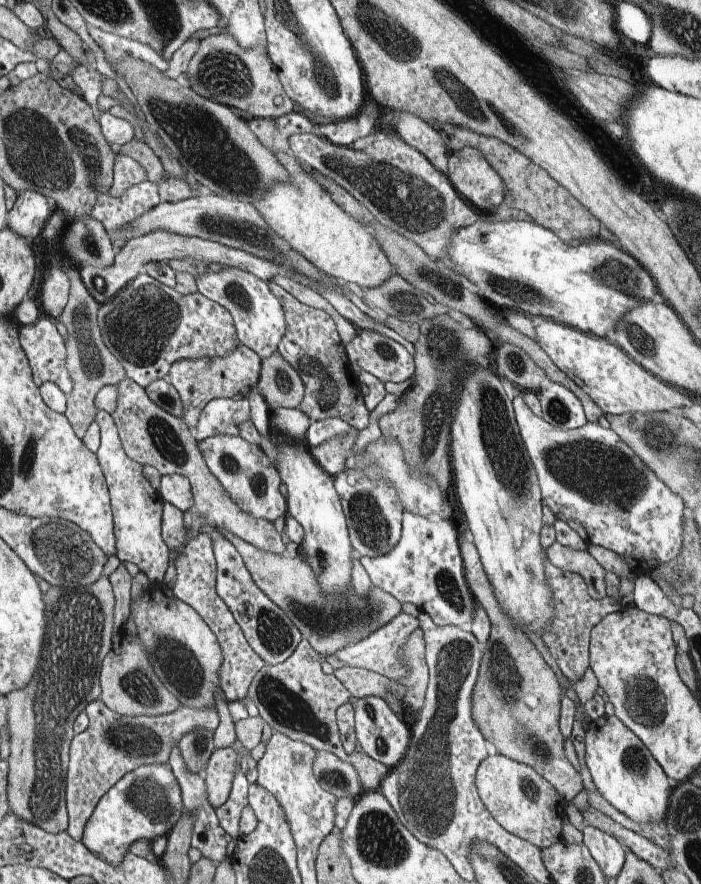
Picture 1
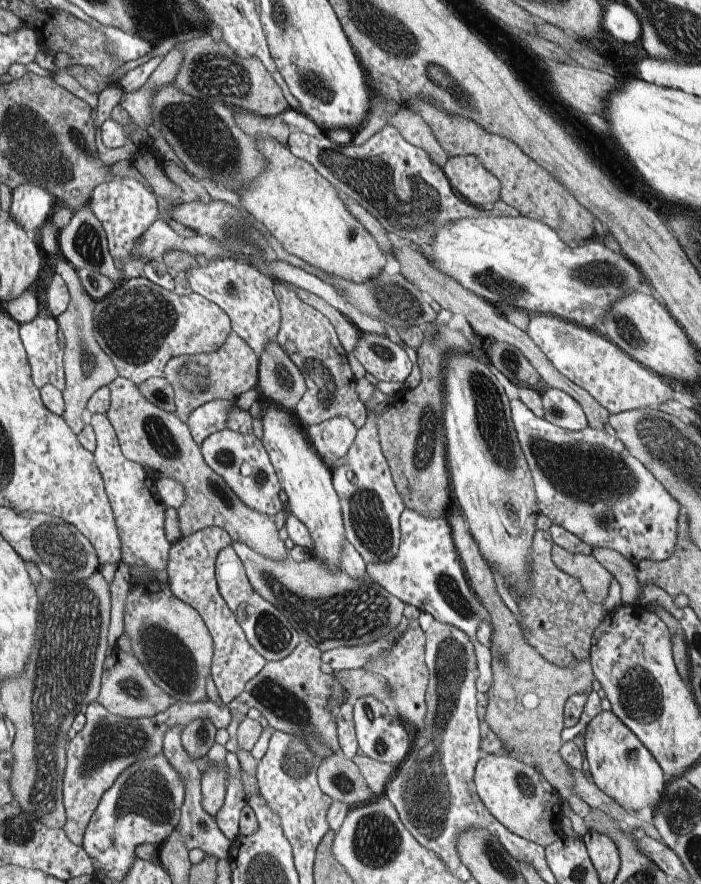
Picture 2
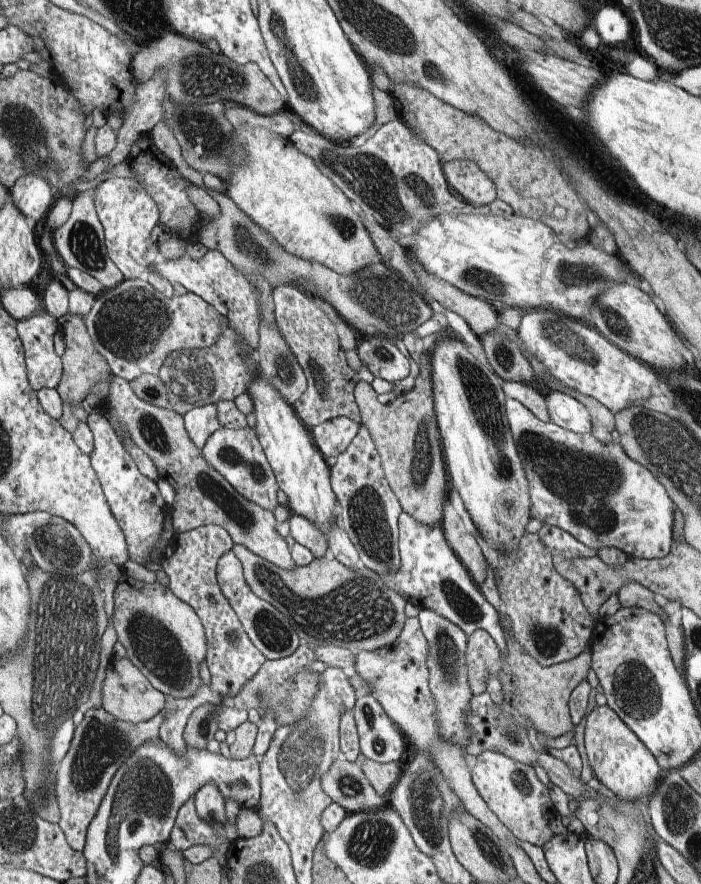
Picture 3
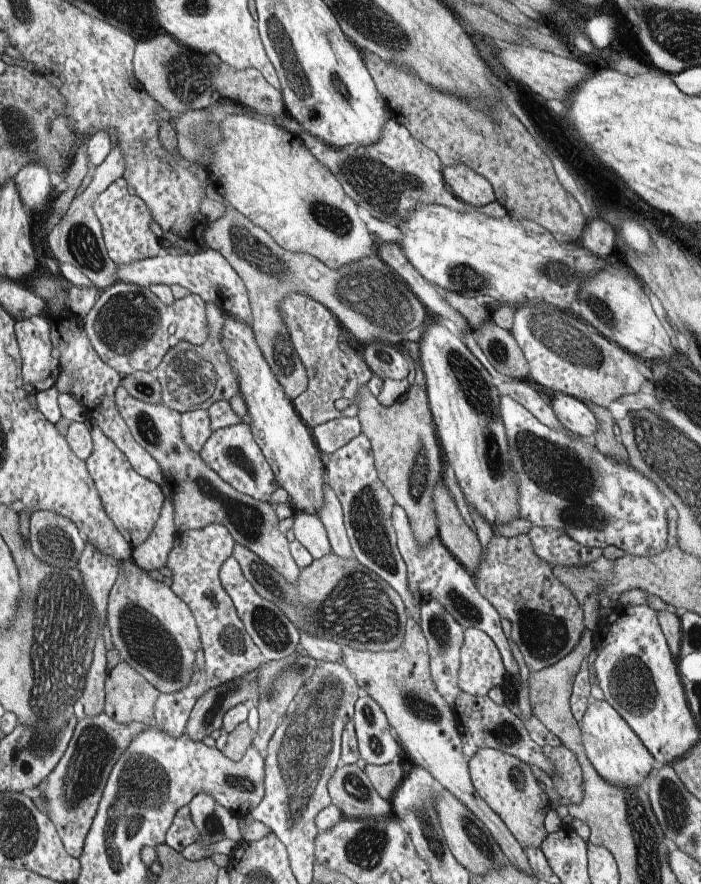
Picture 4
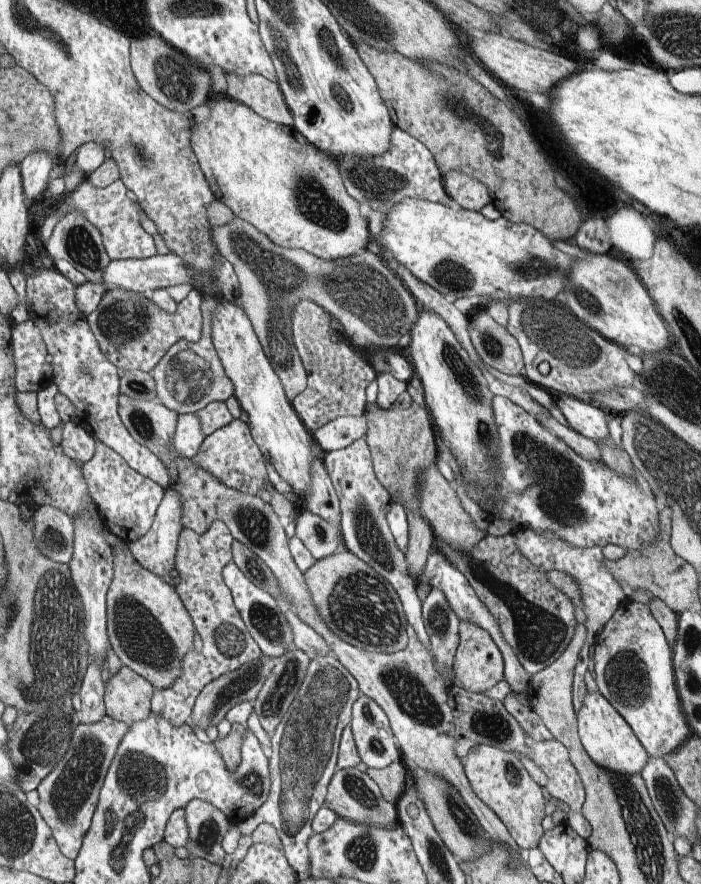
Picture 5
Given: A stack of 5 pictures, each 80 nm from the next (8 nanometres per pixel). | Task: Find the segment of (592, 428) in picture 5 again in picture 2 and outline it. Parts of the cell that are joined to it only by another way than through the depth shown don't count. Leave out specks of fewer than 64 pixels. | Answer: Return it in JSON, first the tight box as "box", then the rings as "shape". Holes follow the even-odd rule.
{"box":[541,386,589,431],"shape":[[[548,386],[541,394],[542,417],[557,427],[569,431],[582,431],[589,426],[587,416],[580,403],[567,392]]]}

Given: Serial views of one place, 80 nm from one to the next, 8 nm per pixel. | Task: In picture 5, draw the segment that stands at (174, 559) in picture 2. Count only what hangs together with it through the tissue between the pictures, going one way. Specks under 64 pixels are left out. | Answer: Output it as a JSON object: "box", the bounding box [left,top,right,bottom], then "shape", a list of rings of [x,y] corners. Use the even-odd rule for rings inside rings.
{"box":[151,520,263,726],"shape":[[[219,520],[212,522],[202,534],[191,529],[181,532],[174,568],[178,571],[180,582],[174,588],[203,640],[203,649],[198,653],[194,649],[187,652],[182,674],[168,688],[155,689],[151,700],[151,710],[176,726],[189,724],[195,700],[210,681],[258,660],[263,654],[248,632],[222,576],[222,569],[233,560],[233,539],[230,529]]]}

